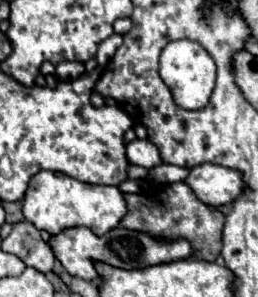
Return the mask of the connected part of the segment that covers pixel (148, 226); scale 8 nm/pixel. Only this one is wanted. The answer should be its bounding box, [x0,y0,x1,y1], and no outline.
[120,182,224,262]

